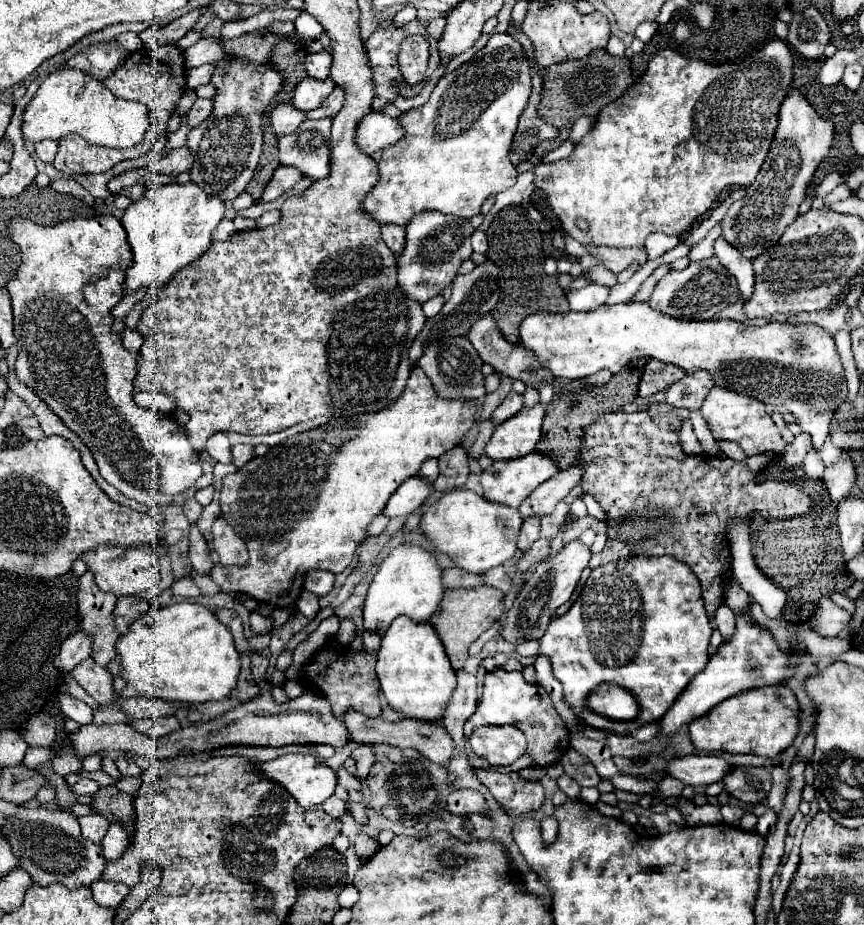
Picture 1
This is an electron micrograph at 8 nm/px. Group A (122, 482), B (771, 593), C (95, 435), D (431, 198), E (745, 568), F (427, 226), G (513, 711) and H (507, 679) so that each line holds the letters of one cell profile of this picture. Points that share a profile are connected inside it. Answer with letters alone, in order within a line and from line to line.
A C
B E
D
F
G H

